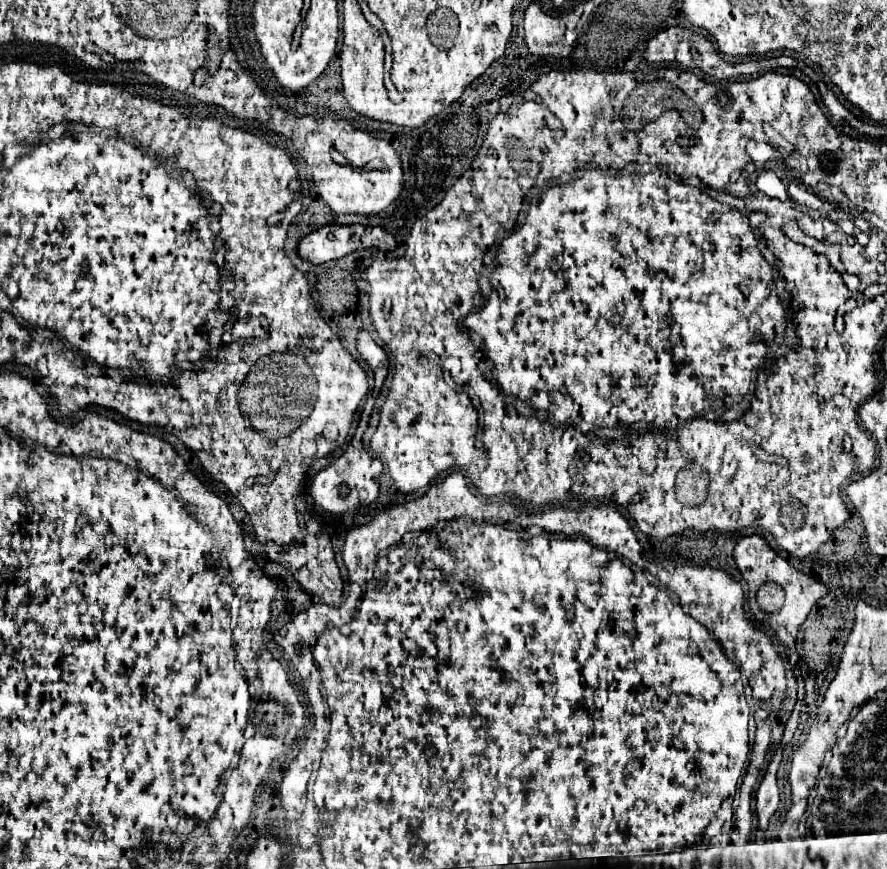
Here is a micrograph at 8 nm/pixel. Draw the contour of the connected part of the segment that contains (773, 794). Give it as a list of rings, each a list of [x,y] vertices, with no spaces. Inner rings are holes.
[[[773,756],[771,764],[767,766],[765,778],[757,790],[757,818],[759,818],[759,828],[765,830],[771,816],[775,814],[777,806],[779,806],[779,788],[777,788],[777,780],[775,780],[775,772],[779,766],[779,756]]]

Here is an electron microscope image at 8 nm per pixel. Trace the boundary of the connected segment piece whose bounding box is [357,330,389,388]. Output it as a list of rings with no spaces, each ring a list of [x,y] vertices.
[[[359,330],[357,350],[359,350],[361,358],[369,364],[371,372],[375,374],[375,388],[381,388],[381,384],[383,384],[383,380],[387,376],[387,366],[389,366],[387,354],[383,352],[381,346],[375,344],[375,340],[365,330]]]

